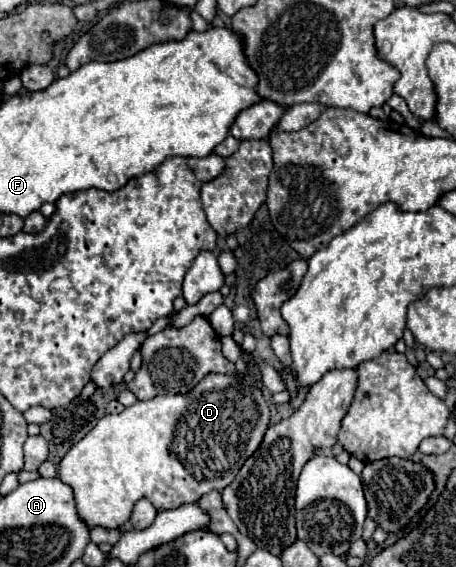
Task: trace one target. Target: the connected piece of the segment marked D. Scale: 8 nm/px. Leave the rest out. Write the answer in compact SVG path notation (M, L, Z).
M210 374L188 394L138 400L120 414L106 414L80 442L70 448L70 452L66 452L58 464L58 478L72 488L76 510L90 530L96 526L114 530L128 522L132 508L140 498L150 500L158 512L164 512L182 504L192 504L212 490L226 488L242 464L260 446L268 422L268 400L250 382L250 378L240 378L238 374Z

